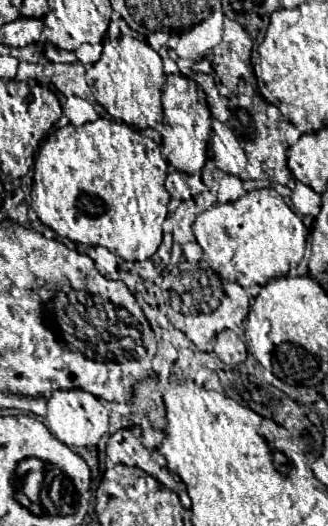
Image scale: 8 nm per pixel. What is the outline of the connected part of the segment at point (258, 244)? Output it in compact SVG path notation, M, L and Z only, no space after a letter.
M267 187L247 191L241 199L237 199L233 203L217 203L217 205L209 207L207 211L197 215L191 229L193 229L197 243L203 249L201 261L209 269L217 271L217 275L221 279L235 281L245 289L251 285L261 285L267 279L287 275L291 269L297 267L297 263L301 261L303 251L305 251L305 227L303 227L301 219L281 201L281 197L277 195L275 189L267 189Z

